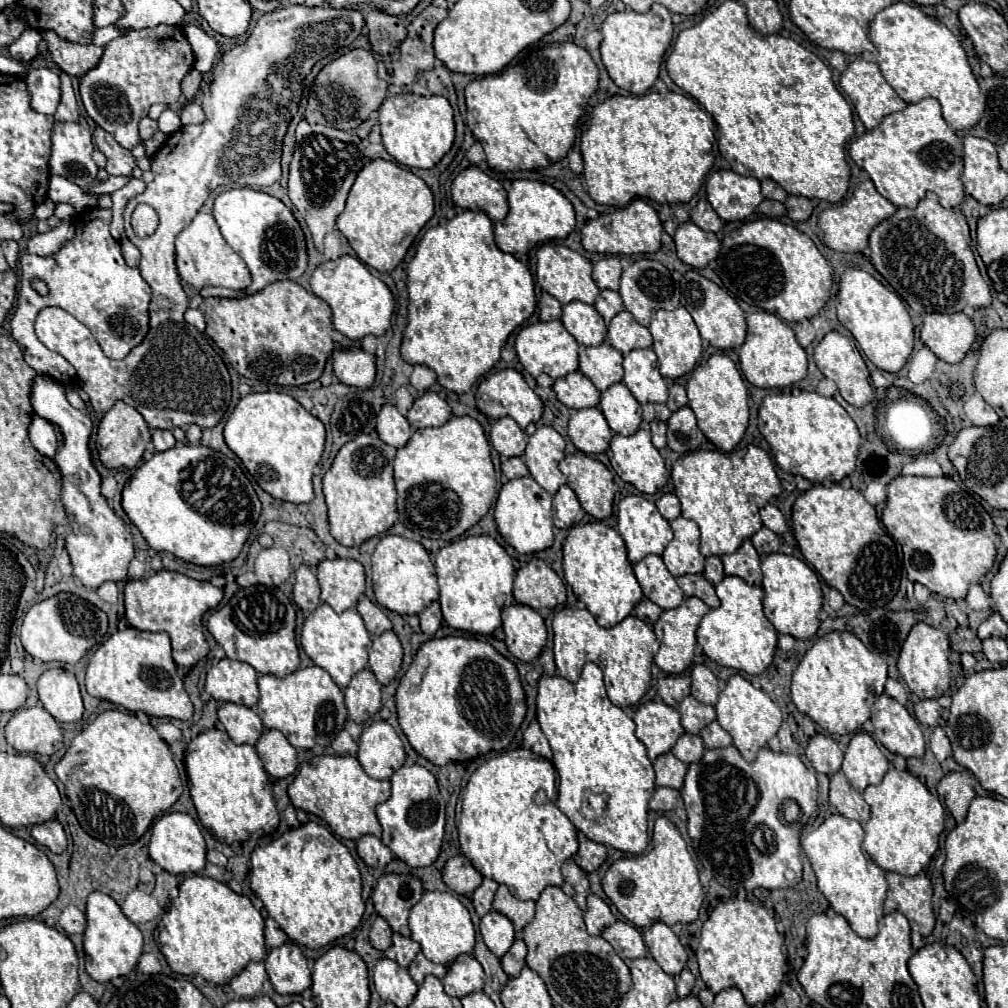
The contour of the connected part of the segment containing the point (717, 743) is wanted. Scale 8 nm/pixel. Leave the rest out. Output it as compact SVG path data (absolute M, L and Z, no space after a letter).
M709 723L703 731L701 731L701 739L705 743L707 749L715 749L715 747L729 747L731 745L731 735L717 723Z

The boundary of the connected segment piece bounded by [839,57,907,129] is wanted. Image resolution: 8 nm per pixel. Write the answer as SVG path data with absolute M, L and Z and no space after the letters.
M857 57L855 61L849 63L847 71L841 75L841 89L845 95L849 95L849 99L853 101L855 105L855 111L857 115L861 117L863 125L867 129L875 129L885 115L889 113L895 113L895 111L901 111L907 107L907 103L893 91L893 87L883 79L881 71L879 71L879 65L873 63L873 61L865 61L861 57Z

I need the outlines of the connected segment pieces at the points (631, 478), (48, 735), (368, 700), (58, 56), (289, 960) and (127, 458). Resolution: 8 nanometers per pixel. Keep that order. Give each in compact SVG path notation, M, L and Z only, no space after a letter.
M639 429L633 435L615 435L611 439L611 467L644 495L653 495L669 480L663 457L651 443L651 433Z
M23 707L5 725L7 743L19 753L53 755L63 745L63 731L45 707Z
M369 669L359 671L345 689L349 719L355 723L369 721L381 709L381 687Z
M45 31L43 39L47 41L51 61L61 69L67 71L71 77L83 77L87 71L99 65L103 57L103 47L99 45L79 45L59 39L53 31Z
M291 941L271 949L267 953L265 967L273 989L281 995L303 993L307 987L311 987L311 971L307 967L307 959Z
M117 401L101 419L99 431L97 431L97 447L100 460L109 469L119 467L135 467L137 461L143 457L143 451L147 443L151 441L151 429L147 427L147 421L139 411L135 411L131 405Z

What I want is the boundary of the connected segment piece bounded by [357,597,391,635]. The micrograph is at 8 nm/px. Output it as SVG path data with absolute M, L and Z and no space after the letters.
M361 597L357 603L357 611L365 621L365 627L371 635L381 635L383 631L391 629L391 621L387 619L387 615L375 605L371 603L367 597Z

